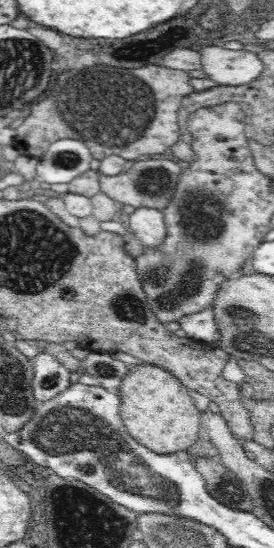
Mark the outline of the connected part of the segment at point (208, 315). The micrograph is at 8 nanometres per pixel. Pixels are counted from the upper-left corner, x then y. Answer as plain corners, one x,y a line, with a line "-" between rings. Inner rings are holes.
213,304
207,305
201,311
186,315
179,322
187,337
192,340
213,344
221,341
221,337
223,337
223,333
217,327
217,321
215,321

